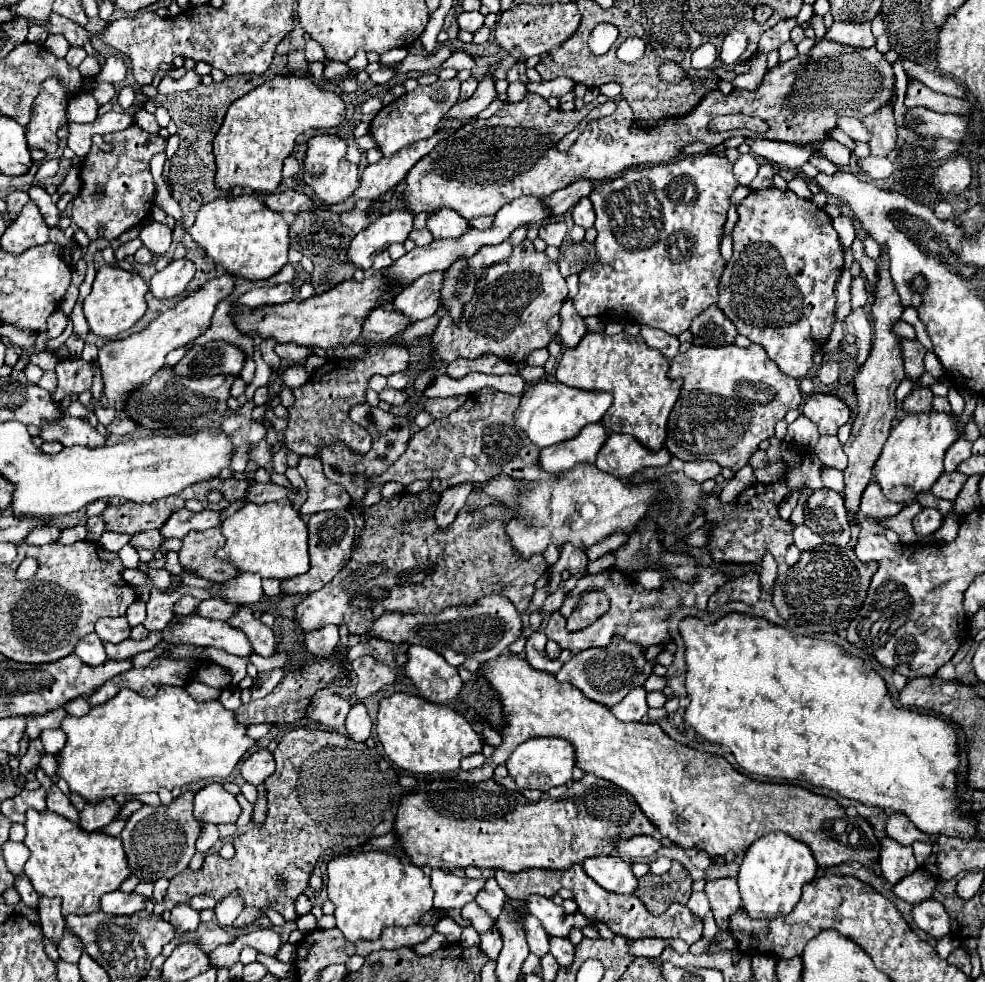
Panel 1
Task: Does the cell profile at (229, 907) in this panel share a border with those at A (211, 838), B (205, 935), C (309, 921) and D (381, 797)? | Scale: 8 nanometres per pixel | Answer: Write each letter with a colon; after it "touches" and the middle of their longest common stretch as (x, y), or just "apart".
A: apart
B: touches (219, 924)
C: apart
D: touches (242, 900)

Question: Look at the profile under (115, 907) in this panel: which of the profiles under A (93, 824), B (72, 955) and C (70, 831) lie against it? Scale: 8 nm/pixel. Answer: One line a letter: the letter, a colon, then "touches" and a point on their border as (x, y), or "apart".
A: apart
B: apart
C: touches (103, 895)

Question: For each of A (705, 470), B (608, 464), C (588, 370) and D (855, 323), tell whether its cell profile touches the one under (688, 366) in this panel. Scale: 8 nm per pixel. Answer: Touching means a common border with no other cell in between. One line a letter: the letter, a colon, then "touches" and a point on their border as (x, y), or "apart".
A: touches (705, 459)
B: touches (668, 451)
C: touches (675, 402)
D: apart

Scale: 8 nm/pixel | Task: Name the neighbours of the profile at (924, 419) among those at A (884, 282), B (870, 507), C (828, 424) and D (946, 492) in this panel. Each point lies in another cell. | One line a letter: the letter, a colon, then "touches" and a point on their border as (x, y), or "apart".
A: touches (879, 454)
B: touches (884, 495)
C: apart
D: touches (935, 481)

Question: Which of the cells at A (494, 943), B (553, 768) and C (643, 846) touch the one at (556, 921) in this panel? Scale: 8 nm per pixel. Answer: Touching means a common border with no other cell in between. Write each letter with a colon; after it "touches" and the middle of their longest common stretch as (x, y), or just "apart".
A: apart
B: apart
C: apart

